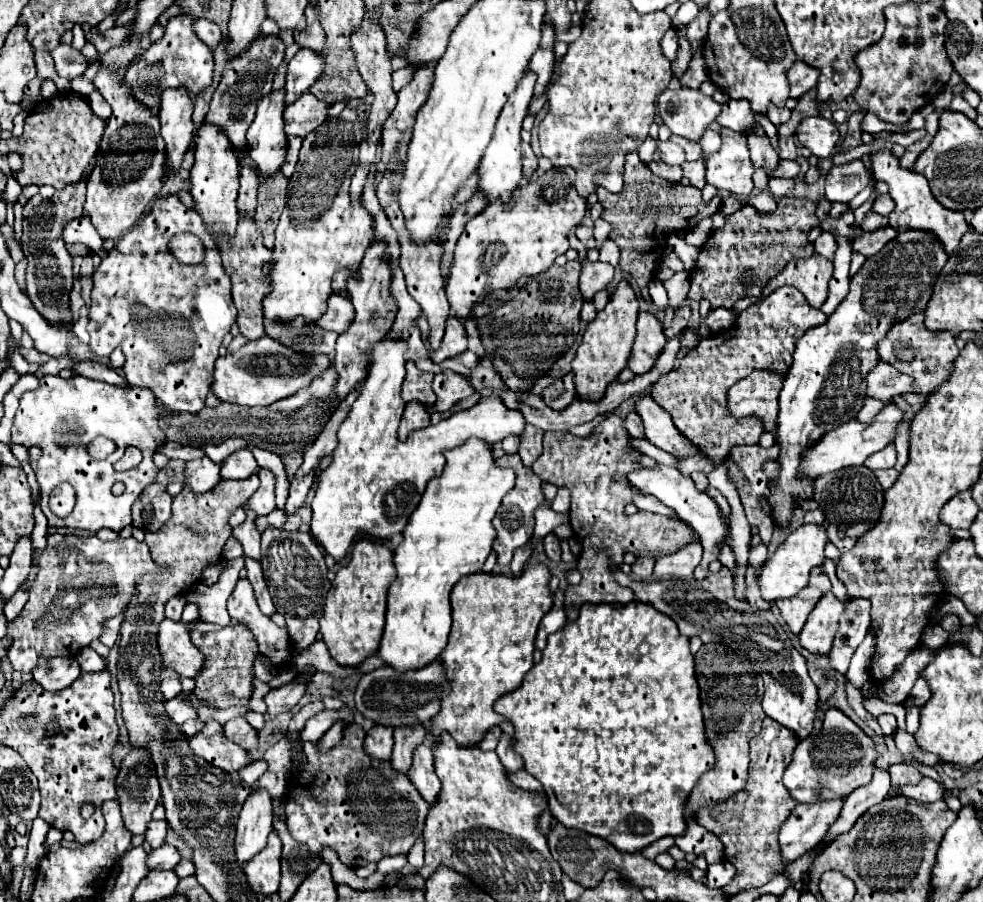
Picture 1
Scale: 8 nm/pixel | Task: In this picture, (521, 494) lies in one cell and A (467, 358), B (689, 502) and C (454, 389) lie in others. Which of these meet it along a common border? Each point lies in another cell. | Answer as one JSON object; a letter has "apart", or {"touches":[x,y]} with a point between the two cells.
{"A":"apart","B":"apart","C":"apart"}

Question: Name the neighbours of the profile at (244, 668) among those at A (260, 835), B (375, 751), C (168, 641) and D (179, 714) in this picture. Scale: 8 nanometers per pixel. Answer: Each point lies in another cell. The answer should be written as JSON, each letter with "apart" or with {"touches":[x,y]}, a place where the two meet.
{"A":"apart","B":"apart","C":{"touches":[197,649]},"D":{"touches":[188,703]}}

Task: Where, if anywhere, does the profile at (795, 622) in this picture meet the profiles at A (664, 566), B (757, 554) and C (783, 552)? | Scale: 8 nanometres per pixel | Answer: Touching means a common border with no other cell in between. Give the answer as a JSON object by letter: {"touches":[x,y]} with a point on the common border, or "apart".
{"A":"apart","B":"apart","C":{"touches":[801,588]}}

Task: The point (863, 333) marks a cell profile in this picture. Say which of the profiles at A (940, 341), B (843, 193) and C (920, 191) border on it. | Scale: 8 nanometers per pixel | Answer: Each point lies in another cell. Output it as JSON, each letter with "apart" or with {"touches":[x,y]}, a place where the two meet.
{"A":{"touches":[891,328]},"B":"apart","C":{"touches":[930,232]}}

